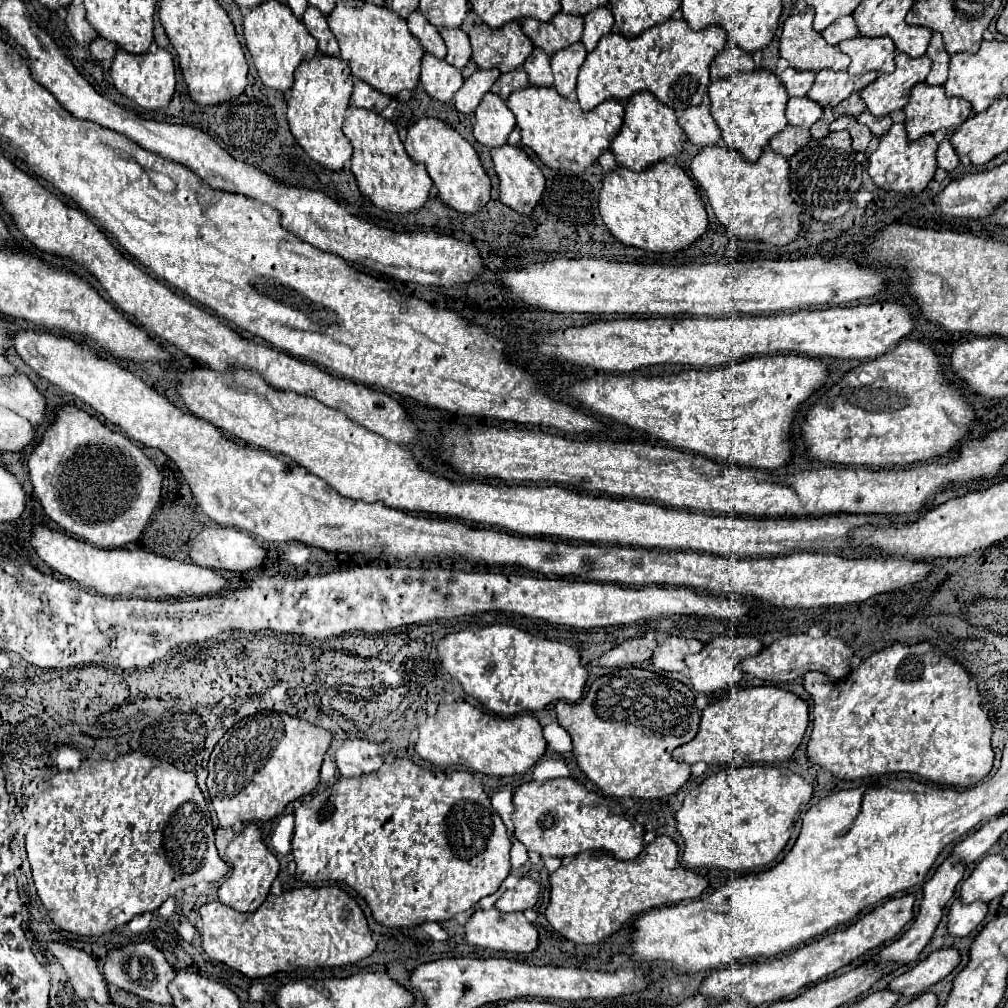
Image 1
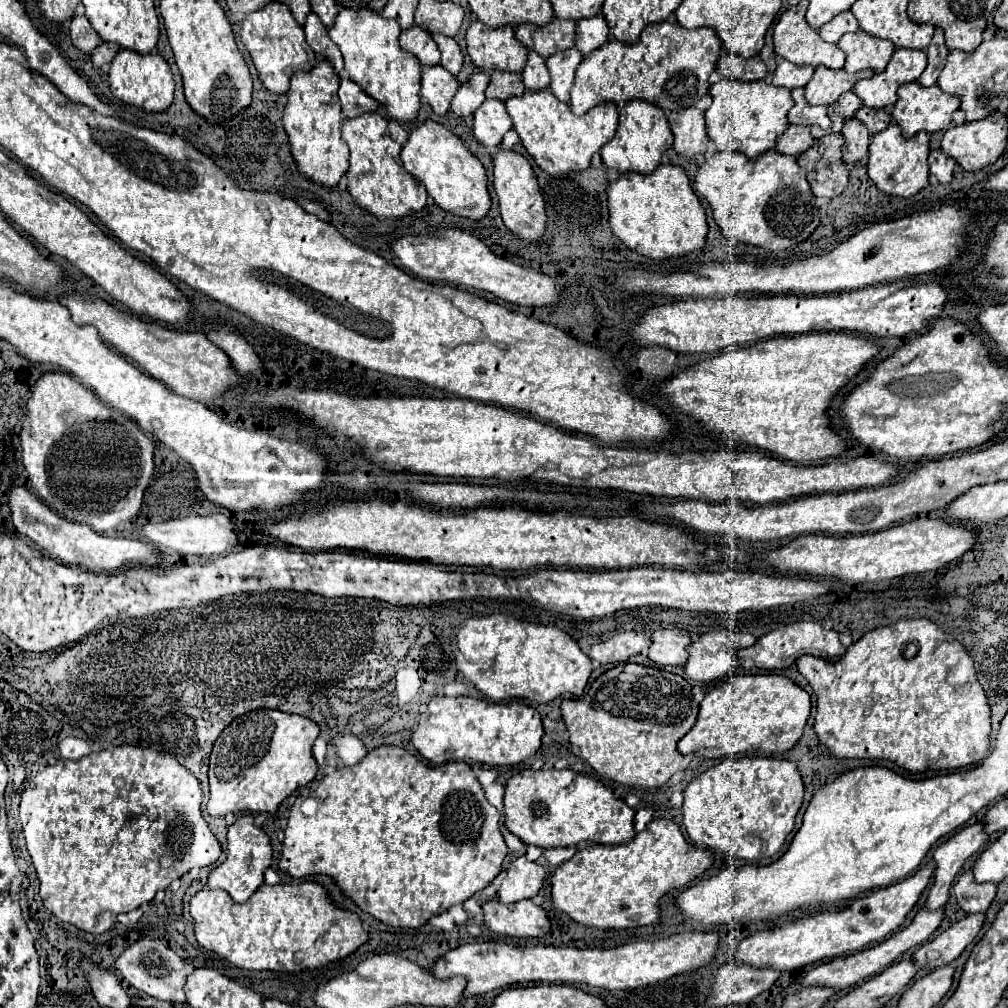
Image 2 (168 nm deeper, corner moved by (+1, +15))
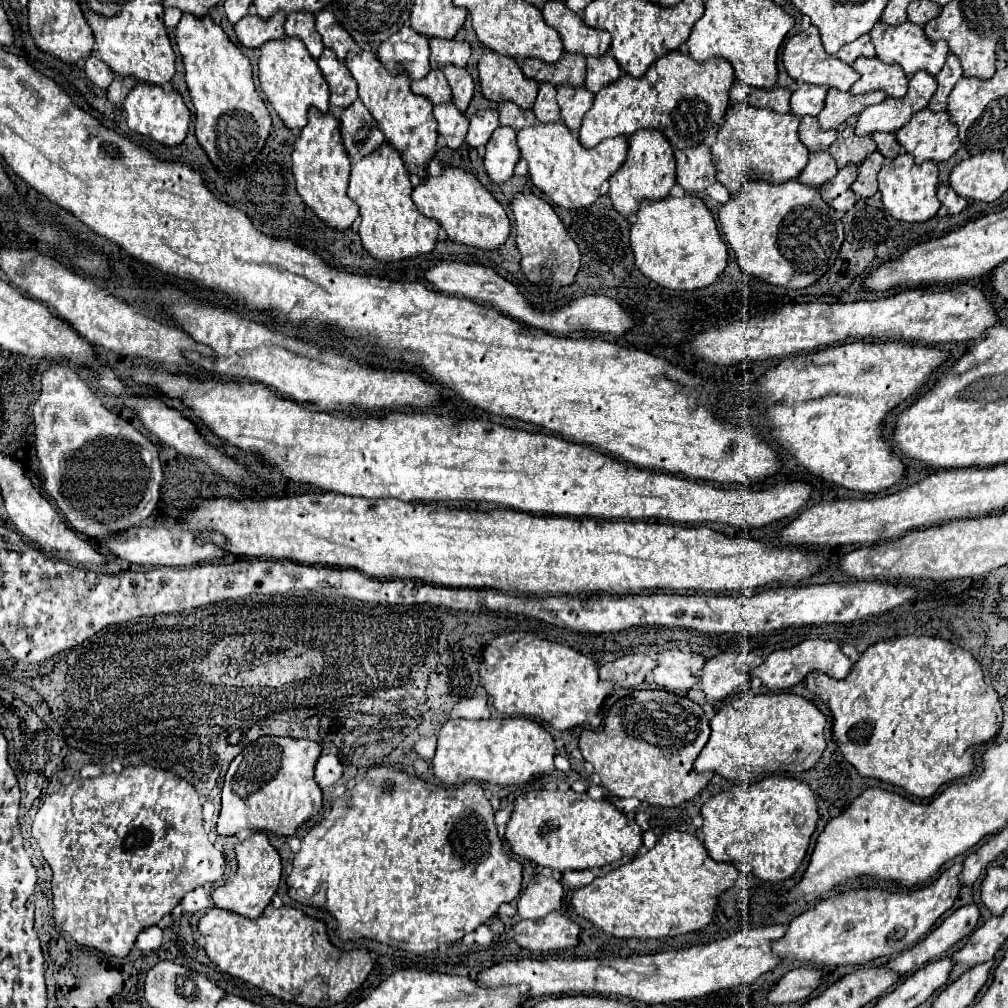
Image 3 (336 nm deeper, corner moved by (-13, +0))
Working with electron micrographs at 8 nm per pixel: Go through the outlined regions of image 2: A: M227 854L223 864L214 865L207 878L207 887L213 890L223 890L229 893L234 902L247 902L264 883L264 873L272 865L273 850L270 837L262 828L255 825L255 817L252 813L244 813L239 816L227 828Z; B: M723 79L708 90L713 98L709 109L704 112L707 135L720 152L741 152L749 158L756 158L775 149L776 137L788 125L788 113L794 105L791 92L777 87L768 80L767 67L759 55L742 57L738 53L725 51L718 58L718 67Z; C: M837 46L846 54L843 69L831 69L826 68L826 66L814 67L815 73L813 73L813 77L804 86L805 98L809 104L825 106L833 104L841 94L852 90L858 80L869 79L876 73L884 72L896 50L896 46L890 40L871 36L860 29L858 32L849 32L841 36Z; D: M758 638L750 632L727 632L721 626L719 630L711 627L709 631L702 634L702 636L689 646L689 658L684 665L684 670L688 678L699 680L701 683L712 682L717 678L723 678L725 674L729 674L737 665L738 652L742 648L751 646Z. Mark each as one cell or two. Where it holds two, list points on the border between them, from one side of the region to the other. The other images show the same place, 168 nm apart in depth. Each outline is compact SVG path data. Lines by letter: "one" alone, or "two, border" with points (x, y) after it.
A: one
B: two, border (723, 77), (746, 80), (766, 78)
C: two, border (843, 69), (852, 73), (868, 67), (875, 73)
D: one

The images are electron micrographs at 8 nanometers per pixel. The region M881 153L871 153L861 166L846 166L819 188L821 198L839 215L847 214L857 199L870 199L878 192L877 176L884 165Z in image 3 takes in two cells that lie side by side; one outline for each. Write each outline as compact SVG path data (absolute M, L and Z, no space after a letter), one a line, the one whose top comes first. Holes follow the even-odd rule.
M871 153L865 161L858 166L857 180L852 183L852 191L857 199L870 199L878 192L877 176L884 165L881 153Z
M858 166L839 168L839 172L831 181L823 183L819 188L821 198L839 215L847 214L855 206L857 200L852 191L852 183L857 180Z

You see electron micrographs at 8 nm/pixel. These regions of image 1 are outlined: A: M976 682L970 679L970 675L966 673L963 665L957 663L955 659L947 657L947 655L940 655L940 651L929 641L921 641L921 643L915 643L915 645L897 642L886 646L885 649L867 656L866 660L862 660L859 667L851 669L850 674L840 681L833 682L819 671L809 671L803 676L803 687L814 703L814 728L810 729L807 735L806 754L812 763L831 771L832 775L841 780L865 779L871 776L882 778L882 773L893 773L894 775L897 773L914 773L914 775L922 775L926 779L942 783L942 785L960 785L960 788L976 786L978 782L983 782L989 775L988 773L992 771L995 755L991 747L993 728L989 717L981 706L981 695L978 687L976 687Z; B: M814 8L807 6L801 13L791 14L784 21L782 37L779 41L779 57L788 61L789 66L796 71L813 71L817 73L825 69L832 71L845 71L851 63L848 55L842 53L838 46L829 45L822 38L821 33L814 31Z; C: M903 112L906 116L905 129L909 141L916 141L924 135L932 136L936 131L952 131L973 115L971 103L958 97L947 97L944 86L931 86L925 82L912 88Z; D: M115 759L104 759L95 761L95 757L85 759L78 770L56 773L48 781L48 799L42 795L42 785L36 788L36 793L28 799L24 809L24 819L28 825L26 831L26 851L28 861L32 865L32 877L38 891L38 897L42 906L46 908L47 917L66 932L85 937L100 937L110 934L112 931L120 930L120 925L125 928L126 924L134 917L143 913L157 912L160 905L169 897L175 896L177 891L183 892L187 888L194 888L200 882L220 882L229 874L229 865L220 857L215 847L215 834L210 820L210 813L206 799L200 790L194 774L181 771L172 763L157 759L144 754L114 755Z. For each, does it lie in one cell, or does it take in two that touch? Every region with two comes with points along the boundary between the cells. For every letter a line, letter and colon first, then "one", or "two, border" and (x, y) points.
A: one
B: one
C: one
D: one

